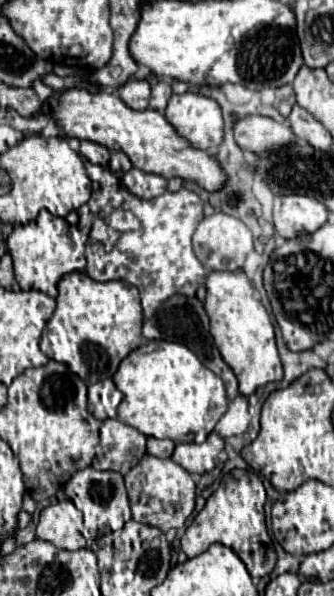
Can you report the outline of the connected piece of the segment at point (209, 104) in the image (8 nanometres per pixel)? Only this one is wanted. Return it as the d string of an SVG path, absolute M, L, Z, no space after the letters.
M189 91L183 95L171 95L165 117L175 127L177 135L187 139L195 149L213 151L223 139L221 109L209 97Z

